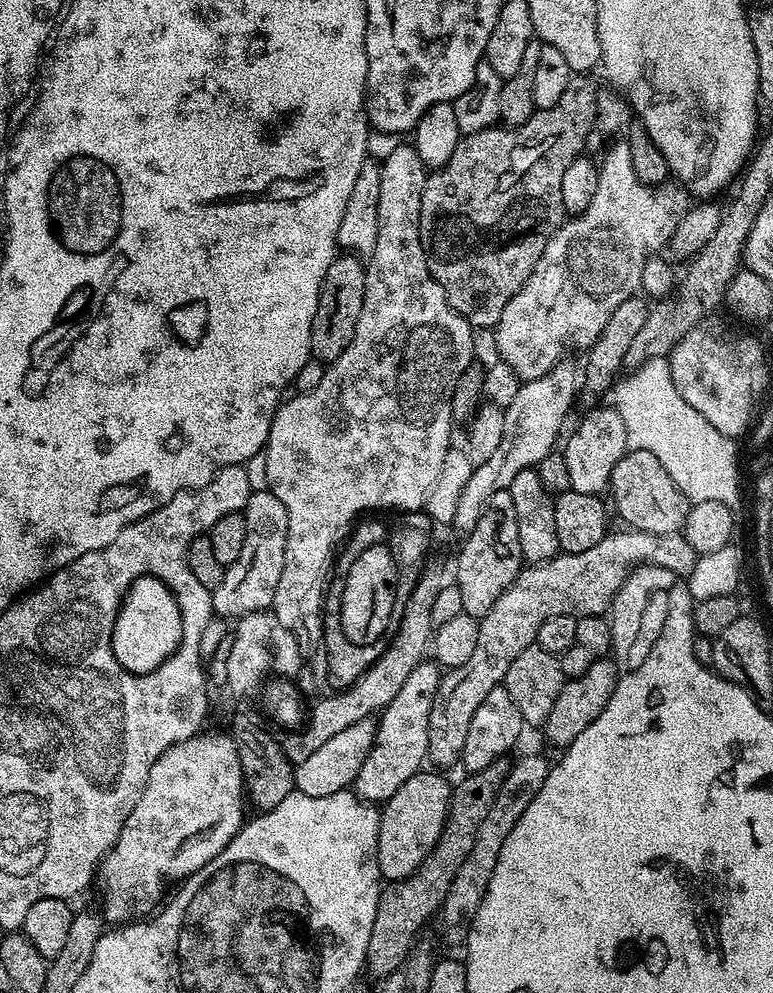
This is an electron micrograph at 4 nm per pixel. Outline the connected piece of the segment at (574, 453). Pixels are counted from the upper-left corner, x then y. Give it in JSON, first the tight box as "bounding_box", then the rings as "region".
{"bounding_box":[562,407,629,494],"region":[[[615,407],[596,408],[580,420],[580,425],[572,432],[568,445],[562,448],[566,458],[566,467],[570,474],[570,489],[578,494],[601,493],[611,485],[612,471],[617,462],[629,451],[626,428]]]}

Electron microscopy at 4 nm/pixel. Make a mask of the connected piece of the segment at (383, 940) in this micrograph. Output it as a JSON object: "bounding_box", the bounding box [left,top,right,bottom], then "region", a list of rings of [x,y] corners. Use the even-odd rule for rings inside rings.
{"bounding_box":[367,759,509,976],"region":[[[507,759],[495,760],[493,764],[486,766],[486,770],[467,773],[463,777],[465,780],[453,787],[444,829],[442,834],[438,834],[438,842],[434,850],[430,850],[426,862],[422,862],[422,866],[418,866],[414,874],[385,883],[381,887],[374,914],[374,930],[370,930],[367,971],[384,976],[395,968],[396,971],[403,969],[408,953],[417,943],[416,935],[419,934],[420,927],[431,916],[435,917],[439,913],[440,906],[450,890],[450,882],[454,882],[462,862],[466,862],[470,850],[474,850],[474,838],[478,826],[482,826],[482,818],[486,818],[509,767]]]}

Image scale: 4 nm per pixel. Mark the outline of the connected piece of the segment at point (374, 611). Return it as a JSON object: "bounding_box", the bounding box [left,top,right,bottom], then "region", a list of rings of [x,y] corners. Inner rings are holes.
{"bounding_box":[339,543,398,644],"region":[[[387,543],[375,544],[370,546],[370,550],[362,550],[358,558],[349,564],[348,571],[343,573],[342,587],[339,589],[340,611],[340,628],[345,632],[345,637],[355,644],[368,644],[374,642],[379,636],[382,636],[386,630],[386,624],[390,619],[391,607],[394,605],[395,586],[398,583],[396,577],[397,557],[392,555],[392,549]]]}

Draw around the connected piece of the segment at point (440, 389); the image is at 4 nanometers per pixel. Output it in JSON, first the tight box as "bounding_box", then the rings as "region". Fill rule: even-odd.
{"bounding_box":[262,142,474,661],"region":[[[408,142],[400,143],[398,150],[393,150],[390,153],[390,158],[379,161],[379,165],[382,183],[378,194],[378,242],[374,242],[374,254],[367,257],[366,260],[366,294],[362,302],[362,314],[358,314],[358,326],[354,330],[354,338],[350,338],[350,346],[346,346],[346,350],[342,350],[340,357],[325,367],[322,382],[318,382],[318,386],[314,386],[314,390],[293,395],[293,400],[285,399],[277,408],[276,416],[270,426],[268,443],[262,453],[264,480],[268,483],[265,484],[267,491],[272,492],[274,498],[278,498],[278,502],[282,502],[282,506],[286,506],[286,518],[288,519],[286,562],[282,562],[282,578],[278,578],[278,590],[274,593],[270,610],[276,615],[278,622],[282,622],[282,626],[286,630],[290,630],[290,634],[294,634],[297,644],[300,645],[301,657],[305,661],[316,659],[319,661],[322,656],[325,617],[322,613],[320,614],[320,607],[324,604],[326,585],[334,568],[333,552],[342,533],[361,514],[371,513],[368,512],[371,508],[420,510],[425,507],[425,497],[435,486],[436,481],[440,479],[443,459],[446,458],[450,447],[448,439],[452,436],[452,428],[454,429],[452,411],[450,410],[450,394],[454,394],[454,386],[458,383],[458,378],[462,378],[462,374],[474,363],[474,356],[472,356],[474,329],[453,310],[442,286],[438,286],[438,282],[430,274],[424,247],[420,241],[422,190],[424,183],[428,181],[429,169],[424,167],[422,158],[418,158],[418,150]]]}

